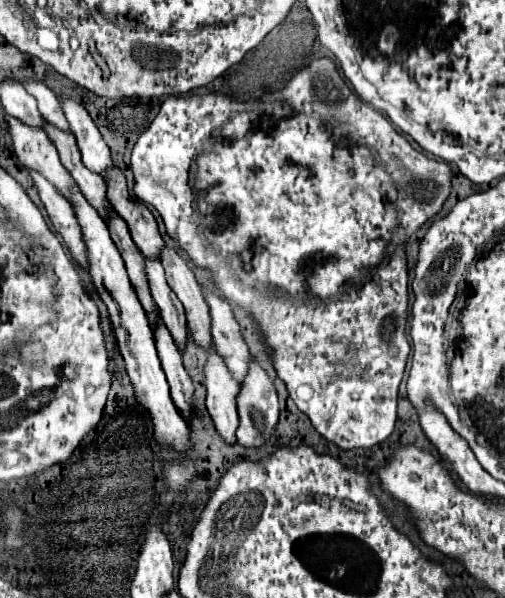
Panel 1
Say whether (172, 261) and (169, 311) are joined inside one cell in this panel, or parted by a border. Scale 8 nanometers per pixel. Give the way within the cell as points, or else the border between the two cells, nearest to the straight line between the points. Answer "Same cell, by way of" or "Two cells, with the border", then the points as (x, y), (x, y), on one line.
Two cells, with the border (161, 259), (168, 286), (170, 286), (178, 300), (184, 305), (190, 337)

